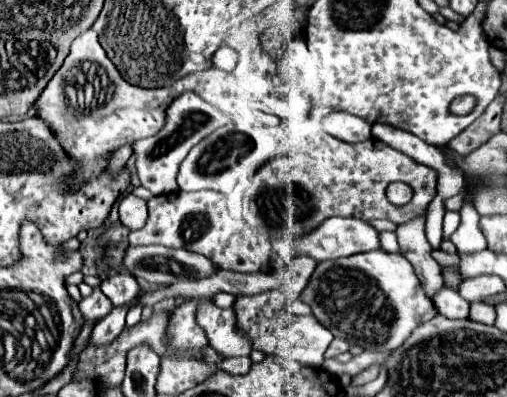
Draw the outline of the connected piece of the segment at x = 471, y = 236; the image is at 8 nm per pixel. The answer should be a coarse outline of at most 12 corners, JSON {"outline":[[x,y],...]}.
{"outline":[[466,203],[462,223],[452,233],[458,253],[486,249],[478,227],[478,211]]}

